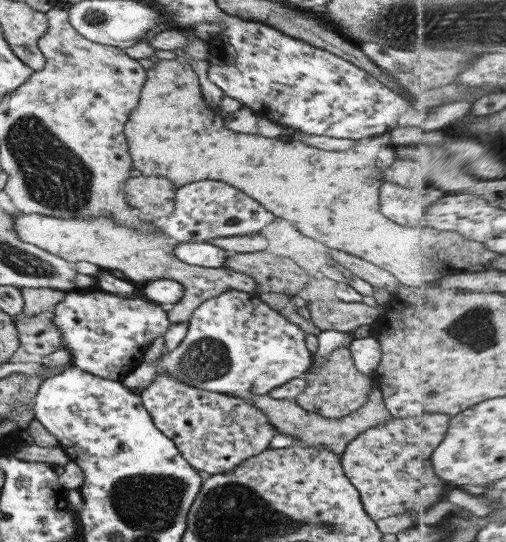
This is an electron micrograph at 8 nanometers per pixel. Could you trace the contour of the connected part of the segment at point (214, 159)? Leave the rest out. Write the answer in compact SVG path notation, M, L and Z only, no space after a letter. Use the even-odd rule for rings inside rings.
M186 57L159 60L145 70L145 75L138 103L130 111L123 127L132 169L140 171L140 175L166 177L174 188L206 179L224 181L258 201L272 215L288 221L305 237L324 244L329 251L348 253L371 263L384 261L391 255L398 255L413 265L420 263L416 249L420 235L411 227L390 221L379 210L378 189L385 181L383 170L399 157L390 147L388 131L356 140L356 144L342 151L316 149L295 138L266 138L259 134L238 133L224 126L225 113L206 106L198 75Z

